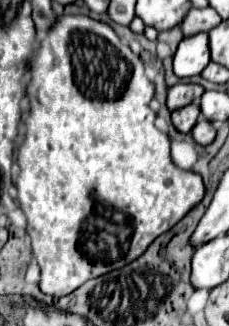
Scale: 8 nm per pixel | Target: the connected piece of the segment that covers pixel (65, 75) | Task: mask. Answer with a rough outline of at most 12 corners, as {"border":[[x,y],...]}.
{"border":[[59,16],[17,152],[39,288],[203,200],[105,22]]}

